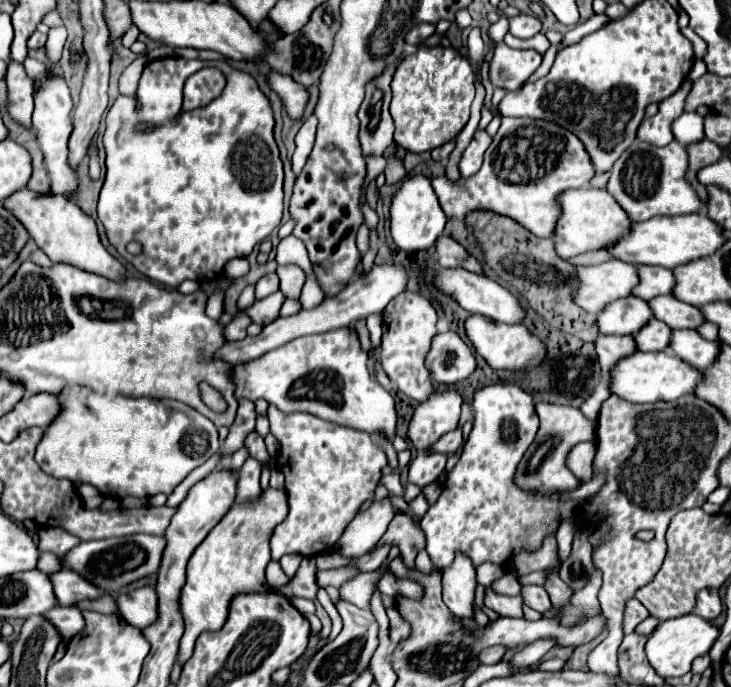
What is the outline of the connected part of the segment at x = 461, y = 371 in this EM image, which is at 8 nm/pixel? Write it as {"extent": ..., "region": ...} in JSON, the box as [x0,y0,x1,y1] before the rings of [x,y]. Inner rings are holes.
{"extent":[428,330,478,384],"region":[[[452,330],[442,332],[436,336],[436,340],[432,340],[432,350],[428,352],[428,370],[432,374],[432,380],[436,380],[438,384],[462,382],[462,380],[470,378],[476,368],[478,368],[478,364],[476,364],[472,350],[466,346],[466,342],[456,332],[452,332]]]}

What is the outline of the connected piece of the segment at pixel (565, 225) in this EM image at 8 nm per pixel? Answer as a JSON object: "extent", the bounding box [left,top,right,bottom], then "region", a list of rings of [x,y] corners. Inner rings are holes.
{"extent":[554,188,632,258],"region":[[[584,188],[584,190],[566,190],[560,198],[560,206],[564,210],[554,242],[556,250],[562,258],[574,258],[578,254],[586,254],[590,250],[606,250],[626,238],[632,230],[632,220],[626,210],[608,194],[606,190],[598,188]]]}

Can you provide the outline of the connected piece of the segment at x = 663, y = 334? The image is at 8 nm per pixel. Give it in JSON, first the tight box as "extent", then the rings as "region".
{"extent":[634,318,672,352],"region":[[[654,318],[648,326],[644,326],[644,330],[636,332],[634,340],[642,352],[662,352],[670,346],[672,328]]]}

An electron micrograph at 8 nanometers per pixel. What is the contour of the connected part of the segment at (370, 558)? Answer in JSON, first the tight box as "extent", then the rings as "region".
{"extent":[356,544,390,572],"region":[[[384,544],[380,546],[378,550],[374,550],[372,554],[366,554],[362,556],[360,560],[356,560],[356,566],[362,570],[362,572],[370,572],[370,570],[376,570],[384,564],[384,560],[388,558],[388,552],[390,552],[390,544]]]}

